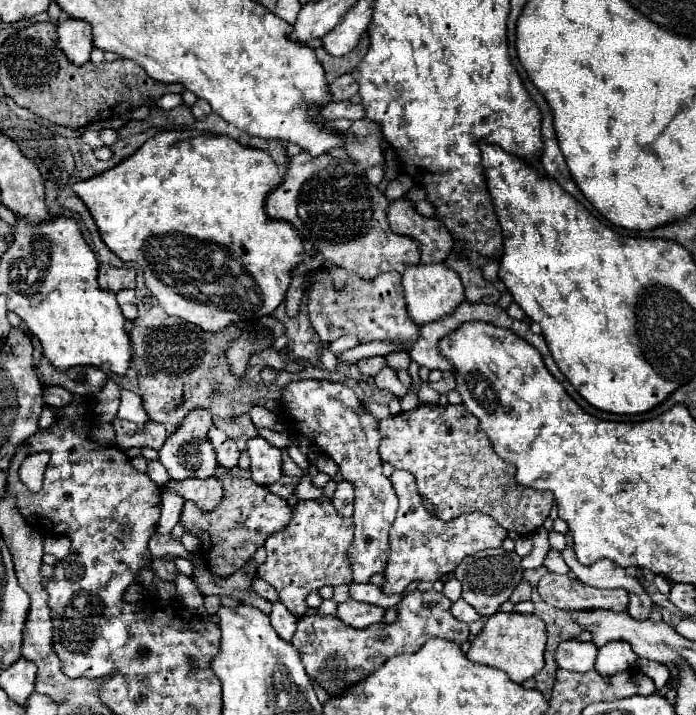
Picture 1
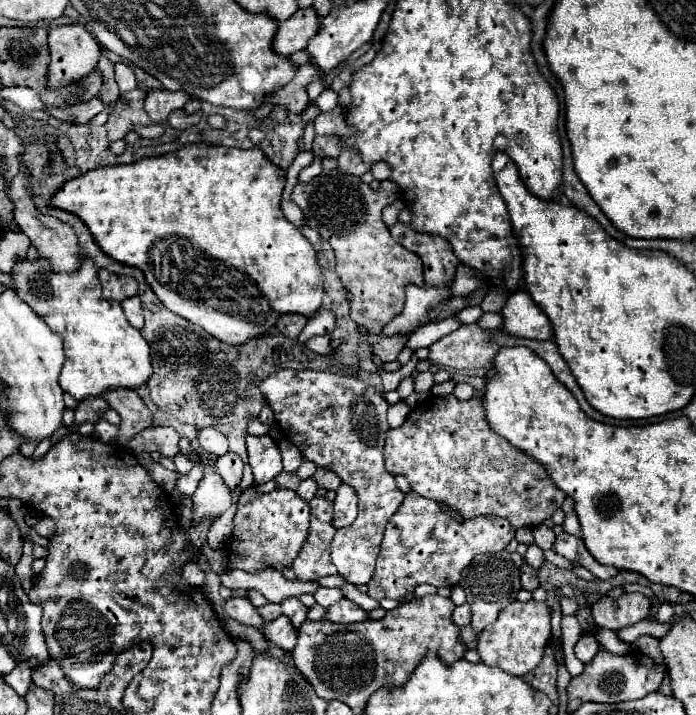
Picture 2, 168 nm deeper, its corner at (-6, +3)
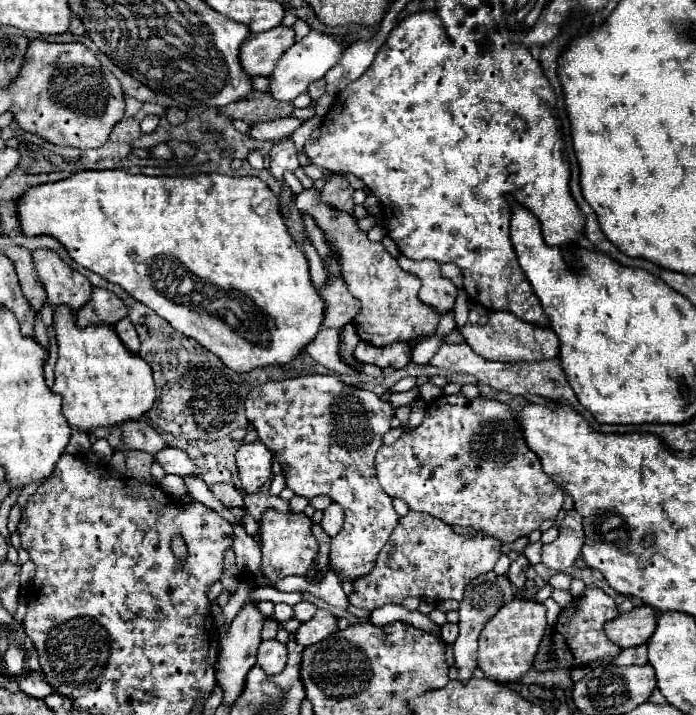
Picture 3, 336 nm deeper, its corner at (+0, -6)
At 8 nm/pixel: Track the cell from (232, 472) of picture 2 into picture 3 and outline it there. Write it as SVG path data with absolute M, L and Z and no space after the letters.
M214 484L212 488L212 494L224 504L224 506L236 506L236 508L242 508L244 506L244 498L238 494L238 490L234 488L234 484Z

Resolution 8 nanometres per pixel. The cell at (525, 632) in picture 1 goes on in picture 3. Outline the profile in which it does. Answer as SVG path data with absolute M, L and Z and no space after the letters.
M514 598L512 602L504 604L496 612L496 616L492 616L484 626L478 644L478 668L490 680L502 684L518 682L532 668L544 632L546 632L546 606L534 600Z

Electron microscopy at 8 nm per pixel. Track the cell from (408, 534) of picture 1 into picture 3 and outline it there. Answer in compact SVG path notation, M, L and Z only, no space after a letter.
M410 510L398 520L386 546L378 554L372 572L360 580L366 584L368 590L354 590L348 600L352 606L364 608L368 612L386 604L402 604L402 600L408 596L432 602L454 598L460 602L464 586L472 578L494 568L502 552L500 548L502 542L494 540L492 536L486 536L484 532L476 532L474 536L466 538L456 534L442 520Z

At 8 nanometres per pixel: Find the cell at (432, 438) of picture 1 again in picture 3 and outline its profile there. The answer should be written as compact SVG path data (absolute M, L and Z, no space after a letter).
M452 394L428 402L420 426L404 432L394 444L380 446L376 452L376 476L384 492L392 498L402 498L410 510L438 516L450 526L472 526L502 544L528 536L544 520L554 520L564 502L562 488L544 474L538 456L526 446L516 412L498 400L482 396L468 400L462 394Z

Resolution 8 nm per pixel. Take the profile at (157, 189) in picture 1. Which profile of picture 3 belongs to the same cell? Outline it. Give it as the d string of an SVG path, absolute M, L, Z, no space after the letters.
M84 170L76 172L66 180L48 182L36 188L30 188L18 202L18 216L22 222L22 232L26 236L50 234L60 240L60 244L68 250L76 264L100 274L112 284L120 284L128 294L132 294L138 302L152 308L158 316L162 316L174 330L194 338L206 350L216 354L228 368L236 372L250 372L268 364L286 364L290 362L320 330L324 318L324 300L318 296L310 282L308 262L304 252L296 246L290 236L284 220L278 212L278 198L268 188L268 184L256 176L226 176L226 174L196 174L196 176L146 176L146 174L128 174L124 170Z

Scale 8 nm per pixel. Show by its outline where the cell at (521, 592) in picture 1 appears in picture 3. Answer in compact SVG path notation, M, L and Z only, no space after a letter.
M518 556L512 564L510 564L510 570L508 570L508 578L510 582L516 586L516 588L524 588L526 584L526 568L528 568L528 560L524 556Z

